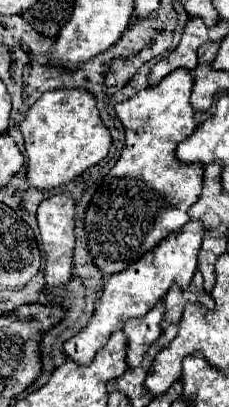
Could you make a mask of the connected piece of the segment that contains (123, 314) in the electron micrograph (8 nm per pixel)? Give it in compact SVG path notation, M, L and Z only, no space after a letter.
M190 220L180 228L180 232L172 232L172 236L164 238L158 248L152 248L152 252L146 252L132 268L126 268L124 272L118 272L116 276L110 276L104 284L102 296L96 304L96 312L90 318L88 326L82 328L74 338L70 338L64 344L64 352L68 354L70 360L78 364L90 364L96 352L108 342L112 332L122 330L126 320L134 316L144 316L154 304L166 296L168 288L176 282L182 290L188 288L194 272L196 272L196 260L198 260L198 250L204 238L204 226L200 222Z

